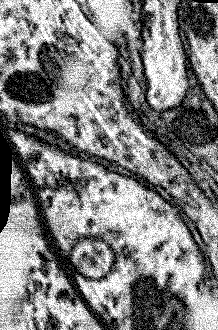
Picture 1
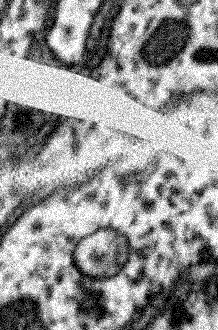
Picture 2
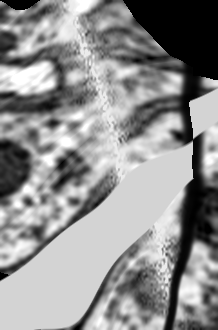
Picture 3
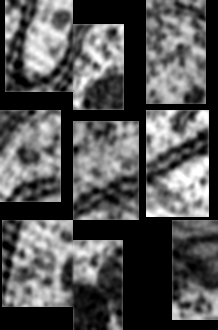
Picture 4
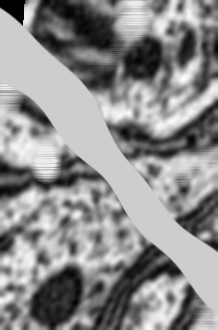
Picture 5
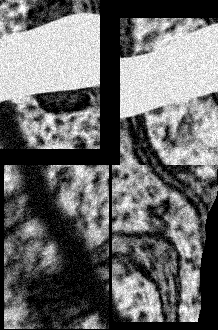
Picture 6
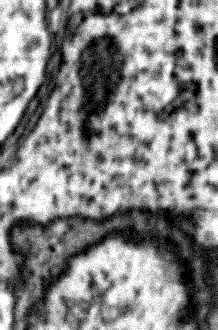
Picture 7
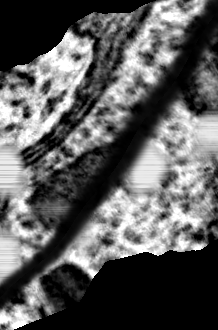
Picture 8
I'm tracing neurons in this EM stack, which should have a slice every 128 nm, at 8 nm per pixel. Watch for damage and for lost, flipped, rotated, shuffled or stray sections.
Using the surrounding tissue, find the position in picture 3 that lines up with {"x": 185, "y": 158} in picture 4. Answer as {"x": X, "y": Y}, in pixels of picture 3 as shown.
{"x": 107, "y": 296}

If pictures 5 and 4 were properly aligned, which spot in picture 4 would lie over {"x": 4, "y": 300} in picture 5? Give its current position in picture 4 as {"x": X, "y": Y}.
{"x": 162, "y": 67}

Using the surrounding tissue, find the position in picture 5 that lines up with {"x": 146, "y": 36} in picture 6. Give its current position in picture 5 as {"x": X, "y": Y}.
{"x": 132, "y": 329}

